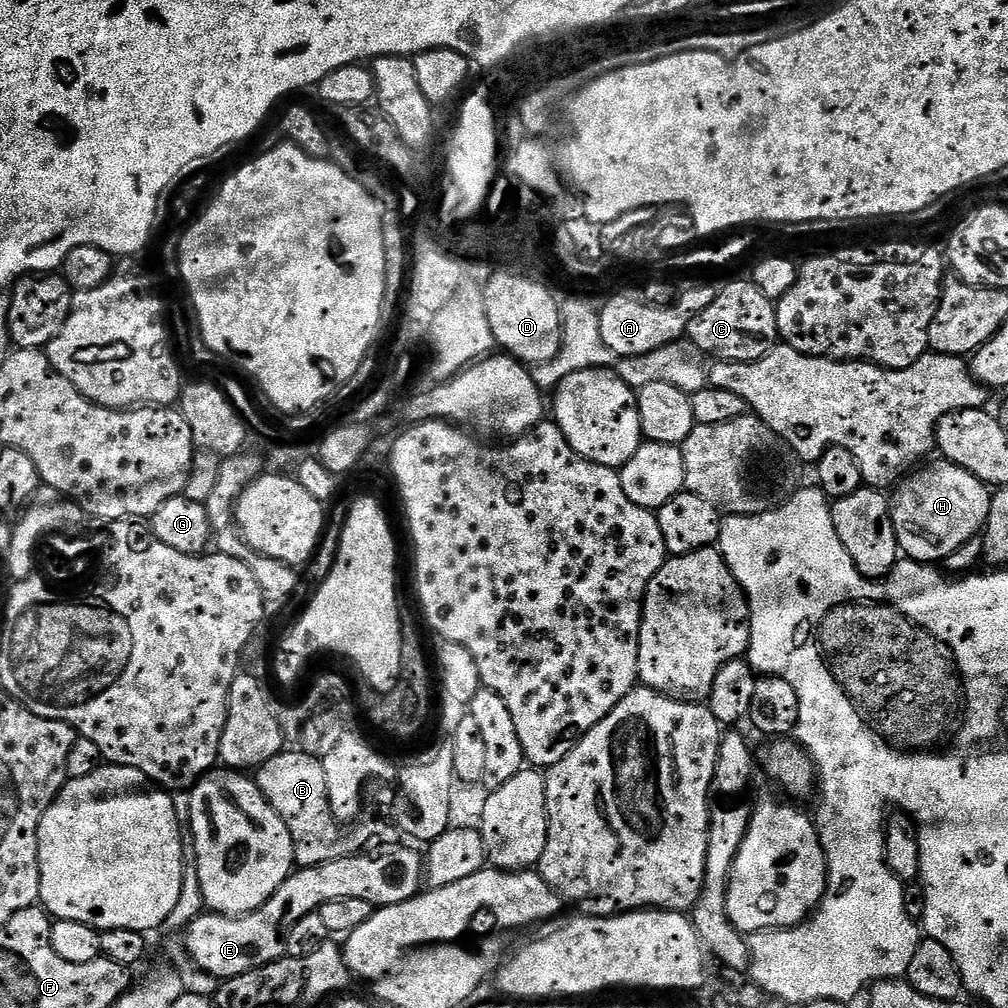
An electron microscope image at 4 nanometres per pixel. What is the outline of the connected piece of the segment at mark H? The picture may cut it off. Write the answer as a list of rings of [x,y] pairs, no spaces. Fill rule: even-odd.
[[[939,463],[913,471],[895,485],[890,496],[892,525],[900,543],[901,553],[909,560],[918,560],[926,565],[936,562],[932,560],[947,561],[948,556],[954,554],[954,550],[958,550],[958,546],[977,539],[988,522],[988,511],[992,501],[989,485],[983,484],[977,476],[970,474],[965,468],[959,468],[957,464]]]

